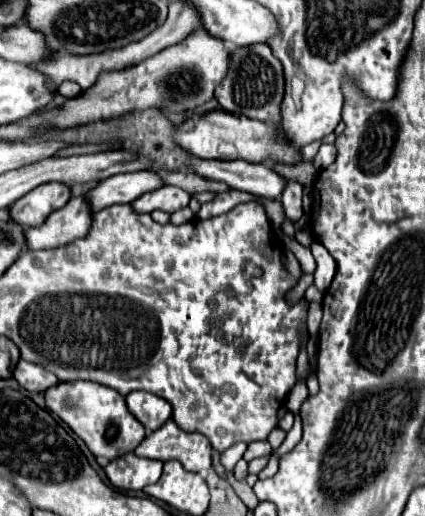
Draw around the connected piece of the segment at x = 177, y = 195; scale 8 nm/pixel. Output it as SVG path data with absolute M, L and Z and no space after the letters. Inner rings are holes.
M165 185L159 191L145 193L141 199L137 199L137 203L131 203L131 205L137 213L151 213L155 209L161 209L165 213L175 213L187 207L189 199L191 195L187 191L181 191L179 187L173 187L173 185Z

